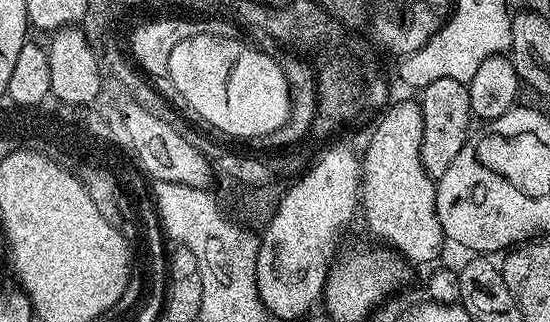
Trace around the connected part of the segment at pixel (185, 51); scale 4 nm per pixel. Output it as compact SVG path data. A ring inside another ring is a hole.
M198 33L187 37L187 41L179 41L179 45L175 45L175 49L171 49L171 57L169 58L169 73L167 76L168 82L173 82L173 87L179 94L185 98L185 103L202 119L205 123L210 123L217 131L222 131L225 135L230 135L233 139L253 139L260 140L262 135L274 133L275 129L279 129L281 125L287 123L289 111L292 109L292 97L288 77L285 76L285 71L281 67L280 62L268 51L258 49L256 46L248 47L245 43L240 43L239 40L233 39L229 35L215 35L212 33Z

